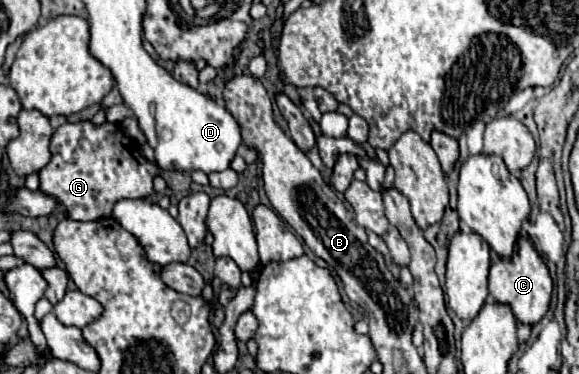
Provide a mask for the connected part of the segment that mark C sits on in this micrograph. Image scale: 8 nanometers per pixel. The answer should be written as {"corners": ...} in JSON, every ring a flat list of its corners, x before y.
{"corners":[[524,236,518,238,512,258,508,258,508,260,494,258,488,280,490,280,488,286,490,286,492,298,498,304,508,304,518,322,532,326,532,324,540,322,544,318,544,314,548,312,550,296,552,296,552,278,530,238,524,238]]}

